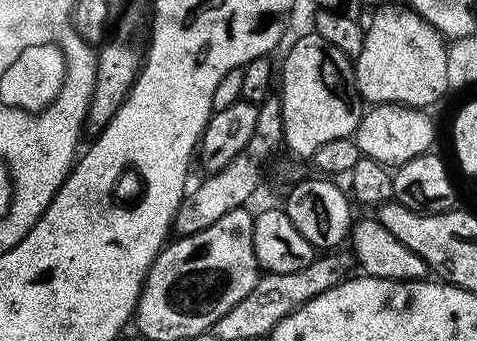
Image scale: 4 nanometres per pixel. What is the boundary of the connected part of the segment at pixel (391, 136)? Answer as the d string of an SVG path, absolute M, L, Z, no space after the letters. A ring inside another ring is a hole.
M382 102L365 109L355 132L355 140L363 157L378 160L389 168L399 168L418 156L429 153L436 142L436 126L431 113L415 106L399 106Z

